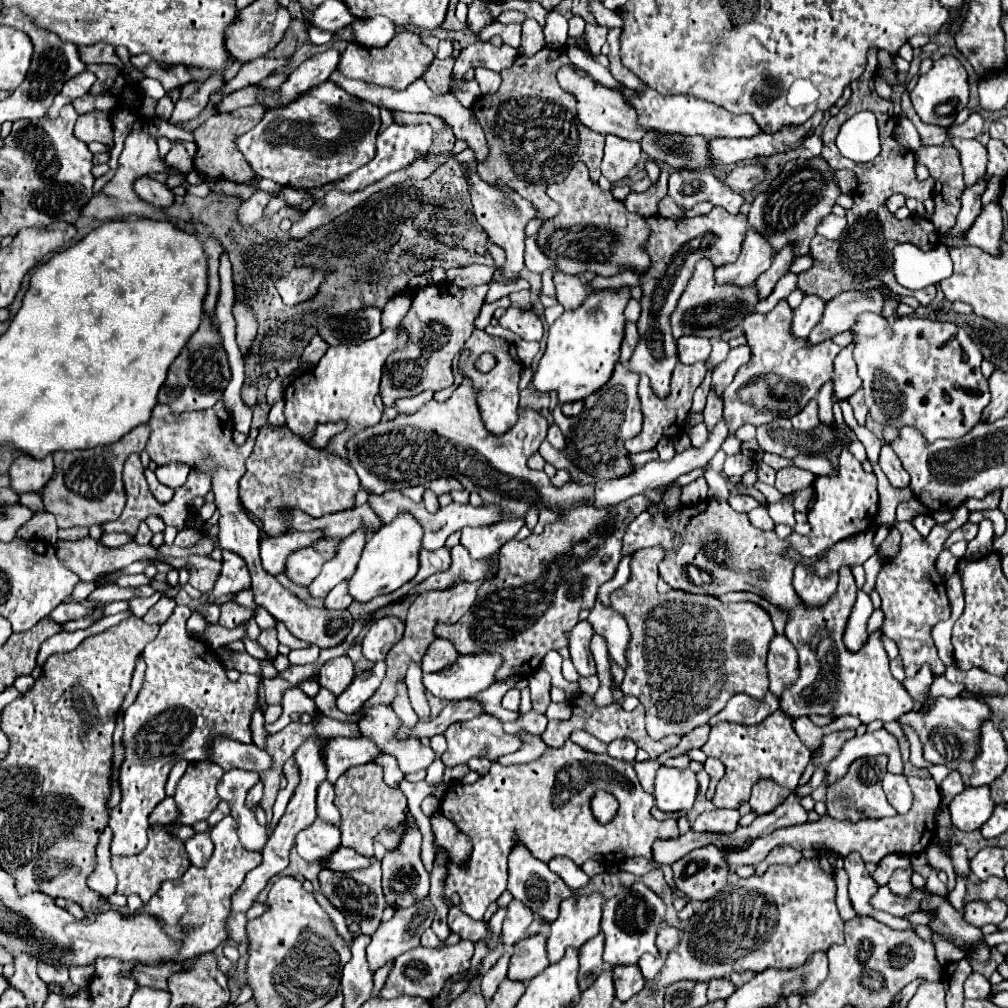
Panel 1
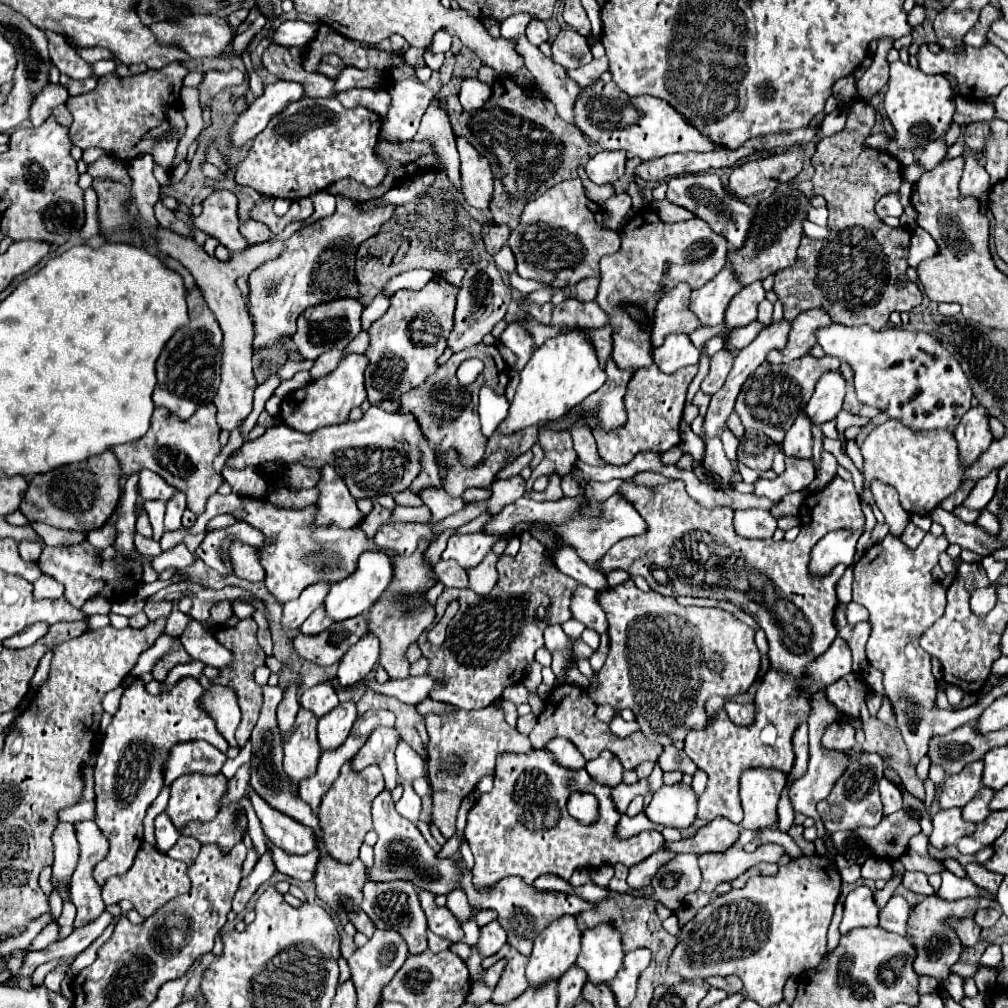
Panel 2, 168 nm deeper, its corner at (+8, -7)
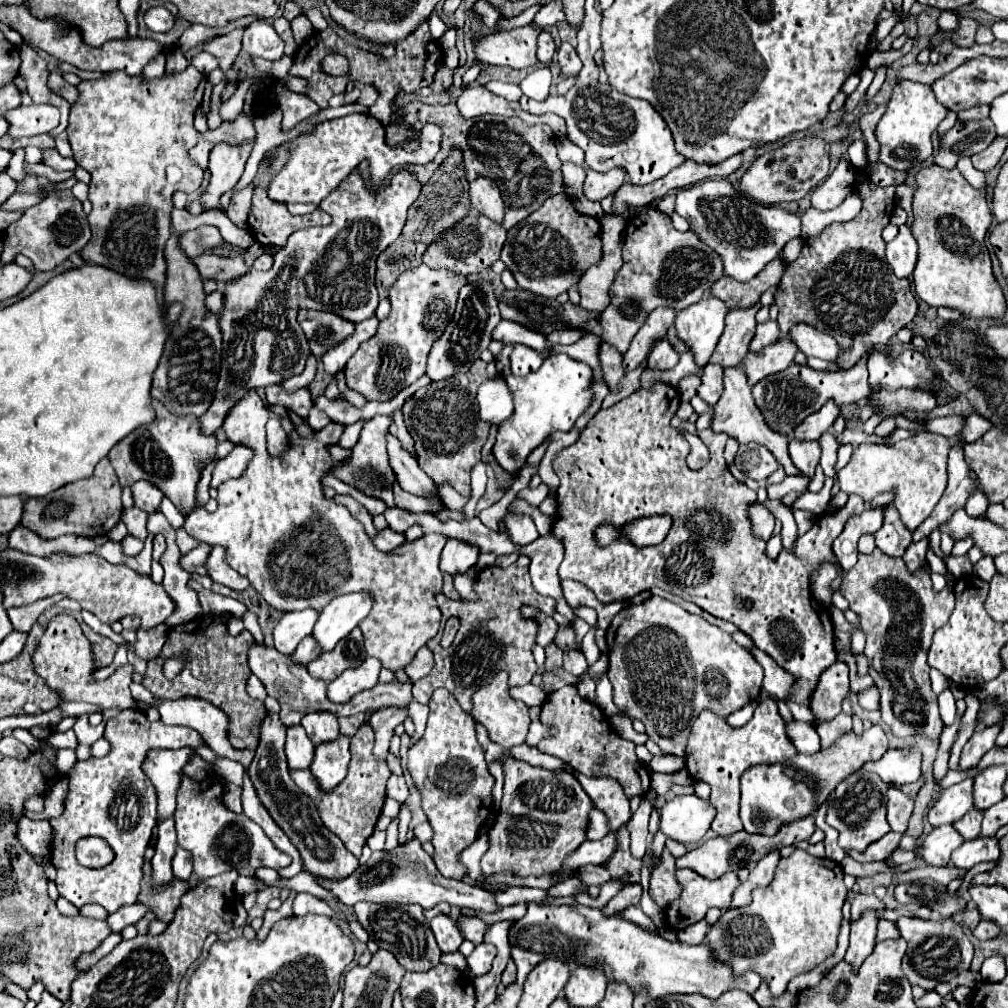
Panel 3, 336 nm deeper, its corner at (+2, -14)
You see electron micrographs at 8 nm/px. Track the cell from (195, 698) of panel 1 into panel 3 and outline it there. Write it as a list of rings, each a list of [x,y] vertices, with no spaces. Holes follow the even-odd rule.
[[[138,710],[122,712],[118,718],[108,720],[106,738],[112,744],[110,754],[104,758],[78,760],[68,772],[68,796],[64,800],[64,812],[62,816],[50,820],[50,862],[56,868],[56,886],[60,896],[64,896],[76,908],[86,904],[100,904],[112,914],[120,906],[136,902],[142,880],[144,852],[150,844],[152,828],[156,824],[156,792],[140,770],[144,754],[148,754],[152,748],[178,750],[186,746],[202,746],[204,742],[200,734],[190,728],[166,726],[160,720],[150,722]],[[86,836],[112,840],[116,858],[98,870],[80,866],[74,856],[74,846],[80,838]]]

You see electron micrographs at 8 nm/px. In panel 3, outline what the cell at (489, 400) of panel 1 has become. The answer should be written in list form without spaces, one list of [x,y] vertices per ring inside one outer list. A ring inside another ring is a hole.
[[[476,360],[468,374],[456,374],[442,382],[430,382],[416,390],[402,406],[406,428],[414,440],[418,466],[436,482],[452,482],[458,494],[470,496],[470,472],[480,462],[480,450],[488,438],[490,426],[474,426],[478,422],[476,390],[484,380],[496,376],[494,364]]]

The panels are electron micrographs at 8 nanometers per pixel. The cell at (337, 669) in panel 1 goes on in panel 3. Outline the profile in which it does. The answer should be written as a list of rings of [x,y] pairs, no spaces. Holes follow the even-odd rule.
[[[324,712],[306,714],[302,718],[302,726],[314,746],[334,742],[338,738],[338,718],[332,714],[324,714]]]

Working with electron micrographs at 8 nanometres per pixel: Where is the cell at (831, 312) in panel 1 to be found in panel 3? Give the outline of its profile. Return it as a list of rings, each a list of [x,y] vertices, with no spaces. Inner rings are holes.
[[[780,338],[774,344],[762,348],[760,352],[748,352],[742,358],[740,366],[744,368],[748,384],[754,386],[762,378],[786,370],[792,364],[796,352],[798,352],[796,346],[792,346],[792,342],[788,342],[788,338]]]

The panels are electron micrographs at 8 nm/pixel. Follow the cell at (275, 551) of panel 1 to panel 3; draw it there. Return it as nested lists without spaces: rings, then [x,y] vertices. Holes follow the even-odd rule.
[[[212,546],[208,558],[206,558],[206,574],[212,578],[212,582],[224,584],[232,590],[244,590],[250,586],[250,582],[236,574],[236,570],[232,570],[226,562],[224,562],[224,550],[220,550],[220,546]]]

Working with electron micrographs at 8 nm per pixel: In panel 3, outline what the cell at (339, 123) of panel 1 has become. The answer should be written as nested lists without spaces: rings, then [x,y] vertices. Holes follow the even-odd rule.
[[[348,114],[342,118],[334,118],[328,122],[322,122],[312,130],[310,134],[304,134],[292,144],[296,146],[292,150],[290,162],[284,166],[284,170],[272,180],[268,188],[268,198],[278,202],[276,198],[288,198],[280,200],[284,204],[288,202],[312,202],[320,204],[324,196],[328,196],[336,186],[354,170],[362,160],[370,162],[370,174],[374,186],[380,186],[394,170],[404,168],[408,164],[426,164],[430,162],[436,152],[440,150],[440,128],[426,124],[414,138],[418,142],[418,148],[404,148],[394,146],[388,148],[384,142],[384,126],[366,114]]]

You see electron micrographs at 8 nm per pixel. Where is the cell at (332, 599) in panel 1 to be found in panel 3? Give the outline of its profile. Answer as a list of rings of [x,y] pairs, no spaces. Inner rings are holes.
[[[310,636],[310,638],[304,638],[298,644],[296,652],[292,654],[292,662],[294,664],[300,664],[300,666],[308,666],[318,656],[320,656],[320,650],[316,650],[316,642],[312,642],[312,636]]]

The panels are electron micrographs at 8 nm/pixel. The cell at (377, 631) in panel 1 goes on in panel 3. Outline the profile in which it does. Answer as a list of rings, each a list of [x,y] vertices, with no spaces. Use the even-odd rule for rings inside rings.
[[[366,658],[358,668],[344,670],[334,682],[328,684],[328,700],[336,704],[346,704],[358,692],[374,688],[378,684],[380,668],[380,660]]]

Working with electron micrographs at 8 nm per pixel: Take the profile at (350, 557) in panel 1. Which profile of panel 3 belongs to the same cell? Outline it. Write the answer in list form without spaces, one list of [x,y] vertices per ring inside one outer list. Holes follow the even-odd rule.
[[[302,610],[302,612],[288,612],[280,618],[274,628],[274,646],[280,654],[290,656],[298,642],[312,634],[312,626],[316,624],[318,612],[316,610]]]

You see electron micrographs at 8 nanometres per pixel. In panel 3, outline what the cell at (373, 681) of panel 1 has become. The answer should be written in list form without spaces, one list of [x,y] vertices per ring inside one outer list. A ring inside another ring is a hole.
[[[340,736],[338,742],[318,746],[316,756],[310,764],[310,772],[318,782],[320,792],[332,792],[344,778],[348,768],[348,738]]]

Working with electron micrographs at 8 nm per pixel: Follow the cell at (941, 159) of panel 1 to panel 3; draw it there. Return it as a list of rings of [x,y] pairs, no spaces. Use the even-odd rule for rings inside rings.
[[[928,166],[916,174],[912,210],[912,236],[918,242],[918,262],[912,272],[916,296],[928,306],[958,308],[970,318],[1002,318],[1006,300],[994,280],[990,254],[984,244],[984,236],[992,224],[986,188],[972,188],[958,168],[944,170],[940,166]]]

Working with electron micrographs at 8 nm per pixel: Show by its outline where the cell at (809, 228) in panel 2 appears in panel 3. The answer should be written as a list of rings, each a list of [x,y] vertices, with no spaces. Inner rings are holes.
[[[704,180],[696,186],[678,190],[676,212],[688,220],[690,230],[710,246],[724,264],[724,274],[738,280],[752,280],[768,262],[780,256],[788,240],[800,236],[800,218],[778,206],[764,206],[734,190],[724,180]]]

